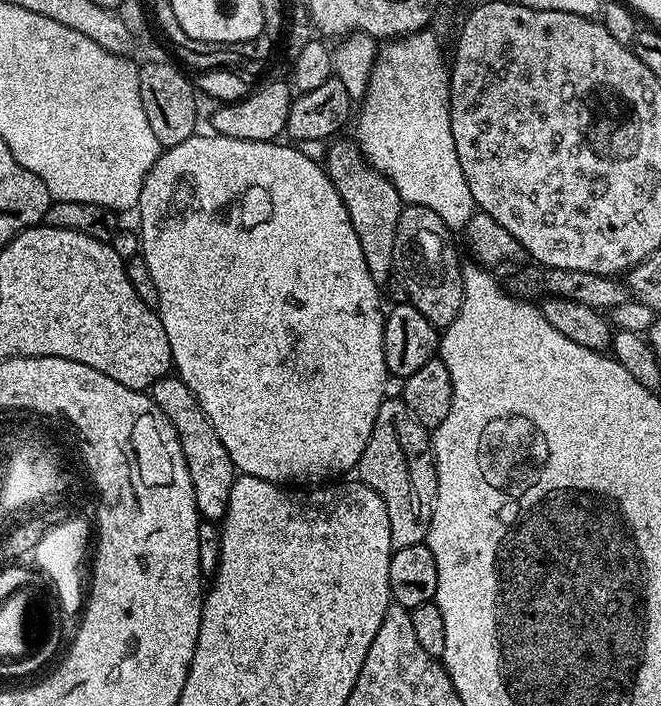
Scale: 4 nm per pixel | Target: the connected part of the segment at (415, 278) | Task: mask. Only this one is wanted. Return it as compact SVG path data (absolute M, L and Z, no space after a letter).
M417 204L401 211L398 230L394 234L392 267L395 275L406 286L408 303L414 305L437 330L451 326L464 301L464 268L452 236L453 229L448 228L434 210L426 210L426 206Z

